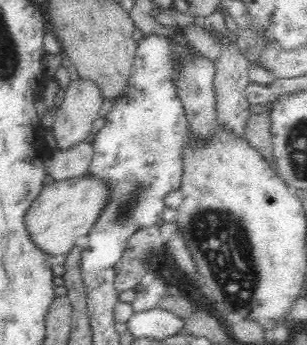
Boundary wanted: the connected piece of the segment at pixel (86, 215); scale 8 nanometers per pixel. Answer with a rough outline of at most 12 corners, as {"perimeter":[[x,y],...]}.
{"perimeter":[[85,175],[46,185],[26,231],[49,256],[94,228],[111,188]]}

